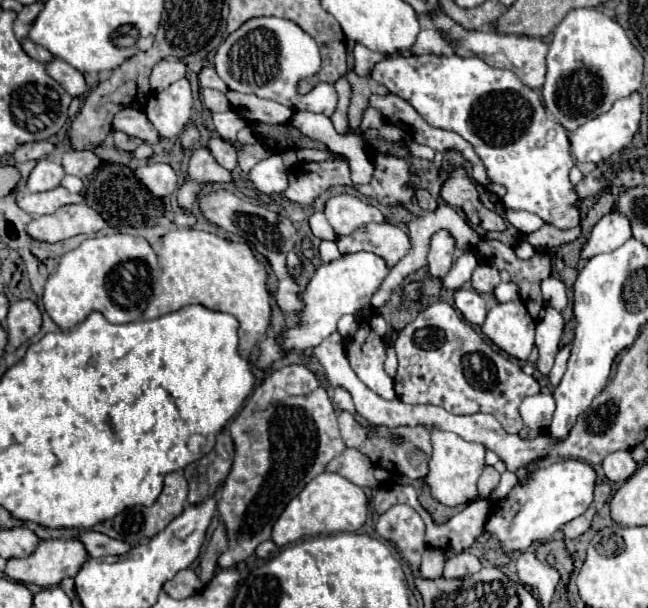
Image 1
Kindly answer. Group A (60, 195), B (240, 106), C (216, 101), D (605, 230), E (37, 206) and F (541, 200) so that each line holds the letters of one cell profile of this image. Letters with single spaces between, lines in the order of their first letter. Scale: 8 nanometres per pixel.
A E
B
C
D
F

